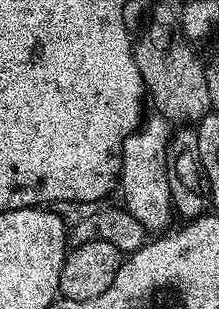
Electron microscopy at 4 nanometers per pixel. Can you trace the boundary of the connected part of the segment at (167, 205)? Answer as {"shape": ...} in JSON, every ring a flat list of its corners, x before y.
{"shape":[[152,113,141,122,139,129,126,137,122,145,118,180,119,194,124,194,122,206,125,211,138,217,138,221,142,221,144,230,148,233,163,232,169,226,167,223,174,219,166,165,166,149,172,140,172,132,173,128,164,116]]}

